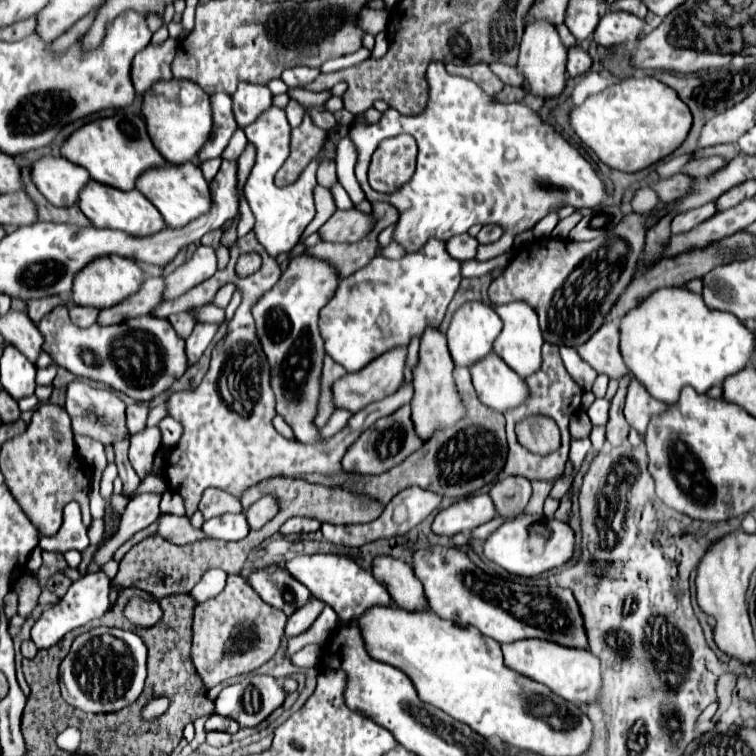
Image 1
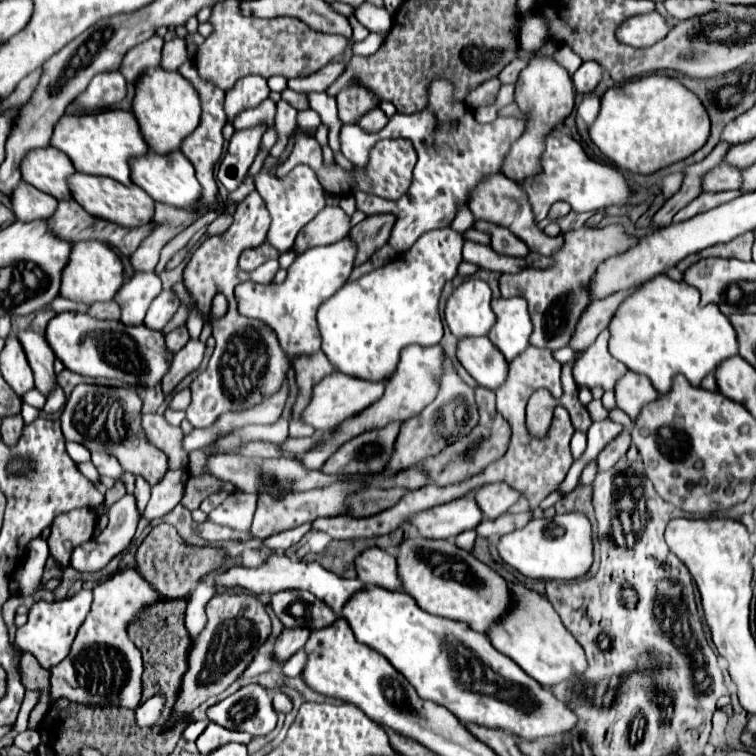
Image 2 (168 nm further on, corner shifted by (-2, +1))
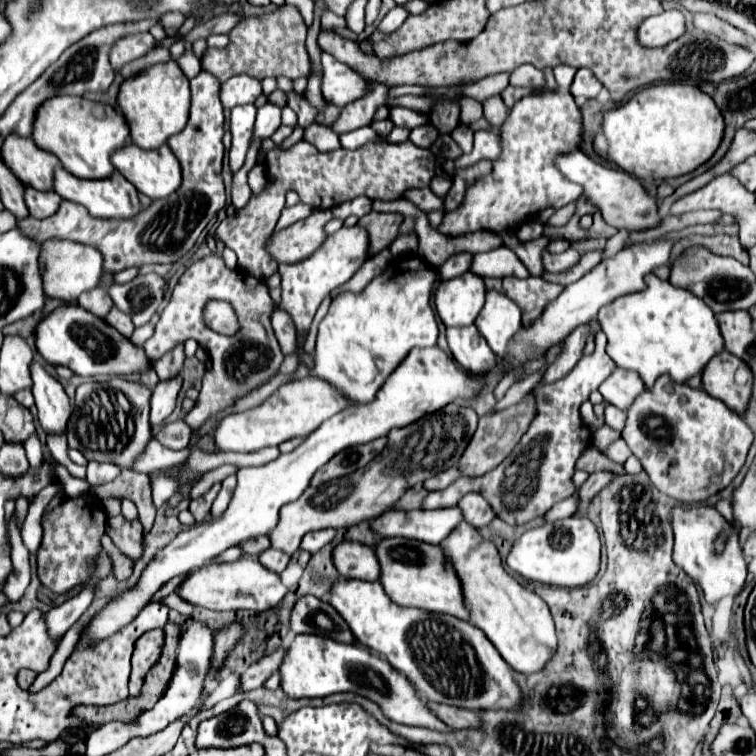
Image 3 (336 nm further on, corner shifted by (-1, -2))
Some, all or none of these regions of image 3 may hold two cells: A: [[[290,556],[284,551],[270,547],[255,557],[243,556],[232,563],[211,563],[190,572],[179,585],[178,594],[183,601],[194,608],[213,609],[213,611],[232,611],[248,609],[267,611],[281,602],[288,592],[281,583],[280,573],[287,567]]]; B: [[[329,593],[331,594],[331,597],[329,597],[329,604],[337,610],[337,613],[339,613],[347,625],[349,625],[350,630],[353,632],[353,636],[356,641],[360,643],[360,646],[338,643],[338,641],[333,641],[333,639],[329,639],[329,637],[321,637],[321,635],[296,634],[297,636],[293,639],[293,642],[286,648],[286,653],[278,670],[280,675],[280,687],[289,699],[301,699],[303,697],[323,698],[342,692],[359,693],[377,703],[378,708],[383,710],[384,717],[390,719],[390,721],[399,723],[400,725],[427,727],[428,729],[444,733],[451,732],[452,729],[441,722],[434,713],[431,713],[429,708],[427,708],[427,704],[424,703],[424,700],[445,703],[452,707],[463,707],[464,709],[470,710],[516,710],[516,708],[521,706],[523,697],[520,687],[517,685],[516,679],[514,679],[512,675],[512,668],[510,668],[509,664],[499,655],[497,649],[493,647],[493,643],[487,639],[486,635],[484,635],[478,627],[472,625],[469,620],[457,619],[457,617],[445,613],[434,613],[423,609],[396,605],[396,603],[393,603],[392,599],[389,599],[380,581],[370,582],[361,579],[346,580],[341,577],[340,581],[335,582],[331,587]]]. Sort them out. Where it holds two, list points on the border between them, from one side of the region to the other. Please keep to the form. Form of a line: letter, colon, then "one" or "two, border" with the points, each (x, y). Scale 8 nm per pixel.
A: two, border (255, 558), (266, 568), (279, 574)
B: two, border (360, 646), (363, 645), (383, 657), (404, 676), (415, 691), (424, 699)

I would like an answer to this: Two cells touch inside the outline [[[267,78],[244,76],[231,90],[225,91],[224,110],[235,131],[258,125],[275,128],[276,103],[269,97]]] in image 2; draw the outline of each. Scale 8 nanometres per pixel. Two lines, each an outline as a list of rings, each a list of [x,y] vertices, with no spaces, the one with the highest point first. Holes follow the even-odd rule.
[[[249,75],[236,81],[234,88],[225,91],[224,110],[228,122],[234,122],[239,112],[256,108],[270,93],[267,78],[263,76]]]
[[[268,97],[256,108],[239,112],[231,124],[233,124],[235,131],[246,130],[258,125],[265,125],[267,129],[275,128],[276,112],[276,103]]]

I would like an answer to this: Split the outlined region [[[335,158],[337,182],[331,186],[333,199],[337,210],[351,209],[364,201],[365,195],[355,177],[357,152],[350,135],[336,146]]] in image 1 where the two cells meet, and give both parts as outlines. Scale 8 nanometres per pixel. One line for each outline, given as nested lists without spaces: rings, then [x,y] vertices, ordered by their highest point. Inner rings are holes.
[[[350,135],[342,138],[336,146],[335,158],[337,182],[344,186],[355,207],[364,201],[365,195],[355,177],[357,152],[351,143]]]
[[[335,182],[334,185],[331,186],[331,192],[337,210],[347,210],[354,207],[350,197],[348,196],[348,192],[344,190],[344,186],[339,182]]]

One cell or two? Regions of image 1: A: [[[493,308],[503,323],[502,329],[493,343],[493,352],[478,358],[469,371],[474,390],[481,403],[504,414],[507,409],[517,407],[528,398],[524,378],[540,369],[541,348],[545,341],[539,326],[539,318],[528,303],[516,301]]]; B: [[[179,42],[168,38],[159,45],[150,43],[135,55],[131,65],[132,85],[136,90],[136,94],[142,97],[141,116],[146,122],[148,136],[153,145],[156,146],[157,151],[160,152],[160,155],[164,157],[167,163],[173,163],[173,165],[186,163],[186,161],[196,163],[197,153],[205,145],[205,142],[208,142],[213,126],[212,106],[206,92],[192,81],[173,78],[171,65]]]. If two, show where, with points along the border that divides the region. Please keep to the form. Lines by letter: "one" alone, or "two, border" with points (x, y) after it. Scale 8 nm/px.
A: two, border (492, 352), (508, 366), (523, 378)
B: two, border (172, 78), (156, 80), (141, 96)

